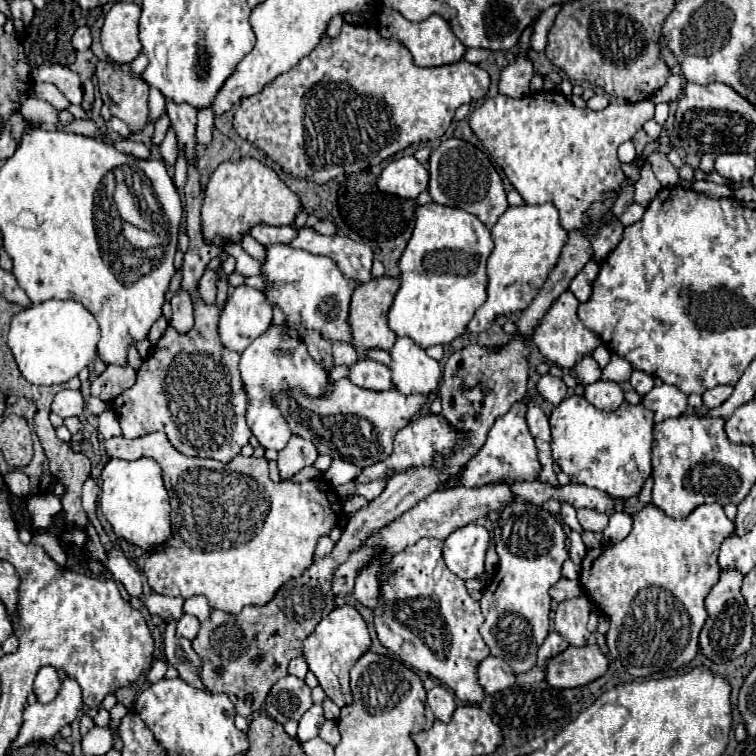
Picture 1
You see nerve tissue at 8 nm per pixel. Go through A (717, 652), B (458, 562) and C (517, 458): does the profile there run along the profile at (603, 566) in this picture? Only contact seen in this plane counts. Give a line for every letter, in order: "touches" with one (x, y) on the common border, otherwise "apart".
A: touches (706, 609)
B: apart
C: apart

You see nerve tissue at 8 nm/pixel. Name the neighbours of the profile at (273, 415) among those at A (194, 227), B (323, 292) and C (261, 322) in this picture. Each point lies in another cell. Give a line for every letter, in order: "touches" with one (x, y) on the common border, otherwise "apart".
A: touches (246, 395)
B: touches (286, 334)
C: touches (256, 338)

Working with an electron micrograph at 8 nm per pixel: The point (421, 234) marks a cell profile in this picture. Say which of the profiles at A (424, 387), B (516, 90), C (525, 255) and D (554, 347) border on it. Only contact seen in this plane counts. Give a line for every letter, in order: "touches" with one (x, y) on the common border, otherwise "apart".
A: touches (413, 340)
B: apart
C: touches (487, 278)
D: apart

